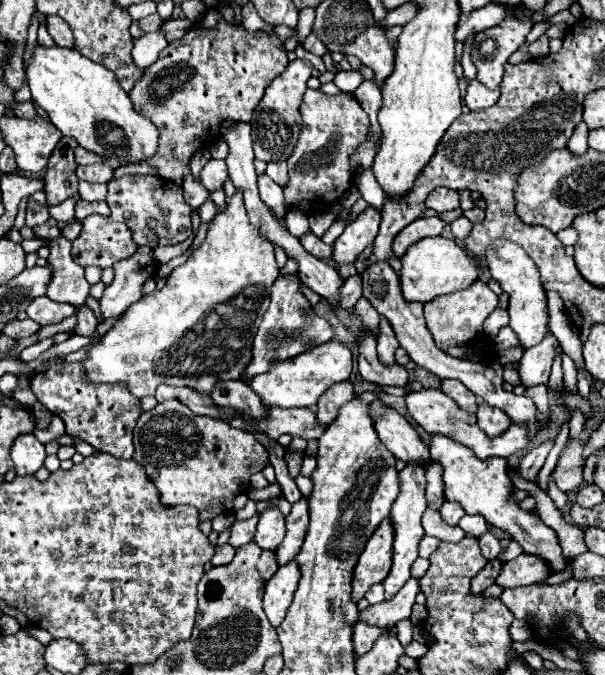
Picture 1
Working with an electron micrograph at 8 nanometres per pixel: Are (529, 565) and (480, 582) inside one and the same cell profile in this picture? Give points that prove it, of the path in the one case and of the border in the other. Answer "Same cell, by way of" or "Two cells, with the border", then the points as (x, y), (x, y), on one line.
Two cells, with the border (495, 583), (496, 577), (500, 574), (503, 564)

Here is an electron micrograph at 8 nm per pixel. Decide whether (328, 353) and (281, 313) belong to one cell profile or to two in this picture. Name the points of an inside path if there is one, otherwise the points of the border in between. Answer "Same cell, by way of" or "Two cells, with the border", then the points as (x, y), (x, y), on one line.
Two cells, with the border (315, 346), (320, 346), (324, 343), (328, 343), (328, 341), (333, 340)

